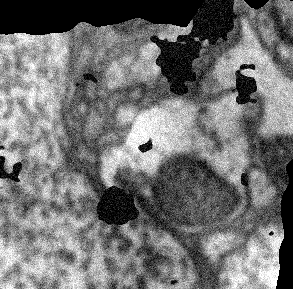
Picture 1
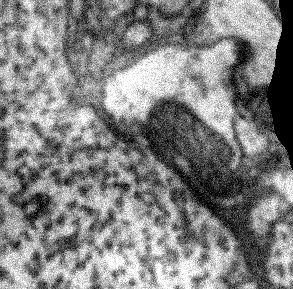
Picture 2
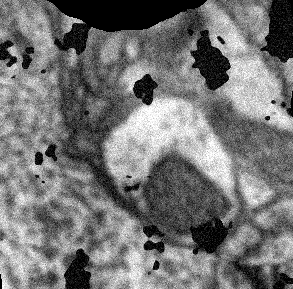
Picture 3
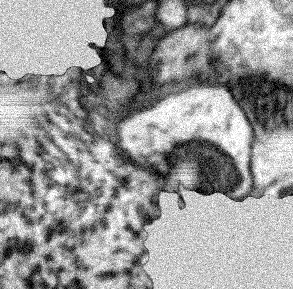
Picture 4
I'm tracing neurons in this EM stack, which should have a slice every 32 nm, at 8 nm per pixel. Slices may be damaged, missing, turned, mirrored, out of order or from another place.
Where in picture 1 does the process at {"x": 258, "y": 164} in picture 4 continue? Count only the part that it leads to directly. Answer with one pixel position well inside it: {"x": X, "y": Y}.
{"x": 262, "y": 186}

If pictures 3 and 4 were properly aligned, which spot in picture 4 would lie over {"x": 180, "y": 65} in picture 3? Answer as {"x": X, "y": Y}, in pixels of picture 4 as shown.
{"x": 220, "y": 39}

